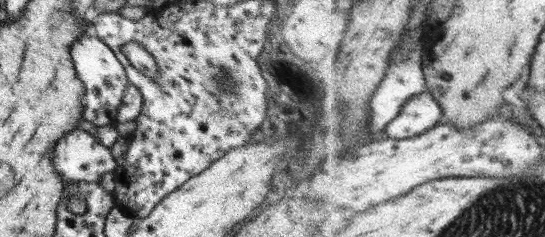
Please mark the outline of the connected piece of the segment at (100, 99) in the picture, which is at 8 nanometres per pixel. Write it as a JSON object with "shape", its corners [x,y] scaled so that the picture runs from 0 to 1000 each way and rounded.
{"shape":[[[158,135],[136,173],[127,215],[132,278],[136,278],[143,333],[152,350],[156,388],[149,418],[152,443],[152,502],[174,536],[185,527],[209,527],[215,451],[220,443],[231,363],[237,354],[229,300],[218,253],[200,198],[167,135]]]}

